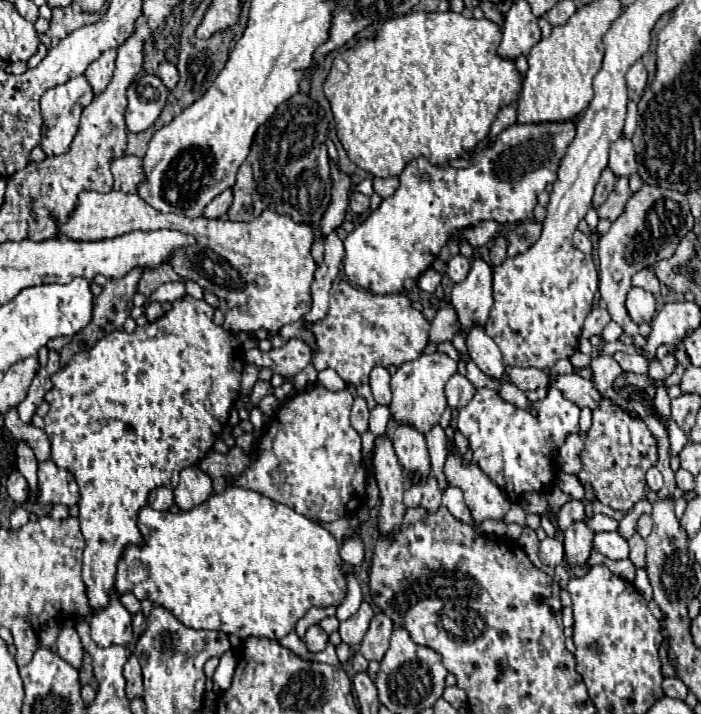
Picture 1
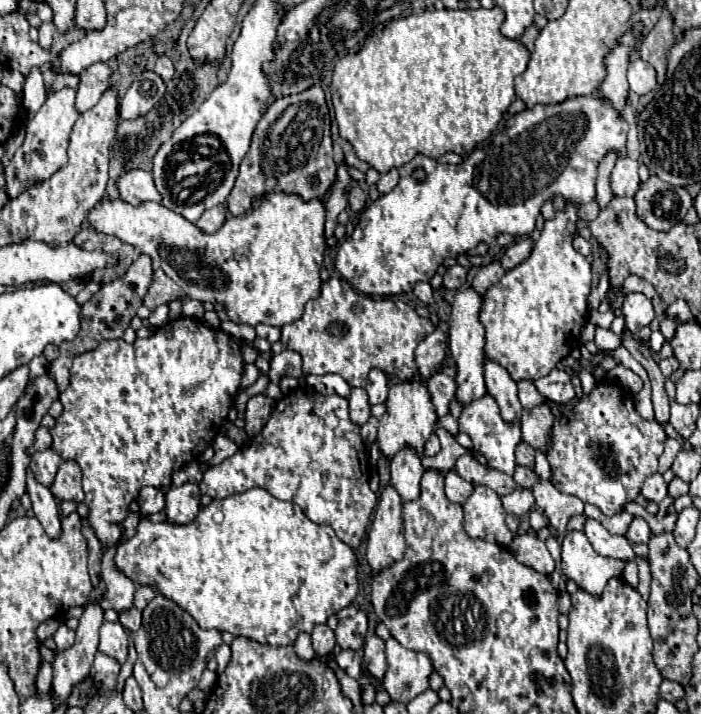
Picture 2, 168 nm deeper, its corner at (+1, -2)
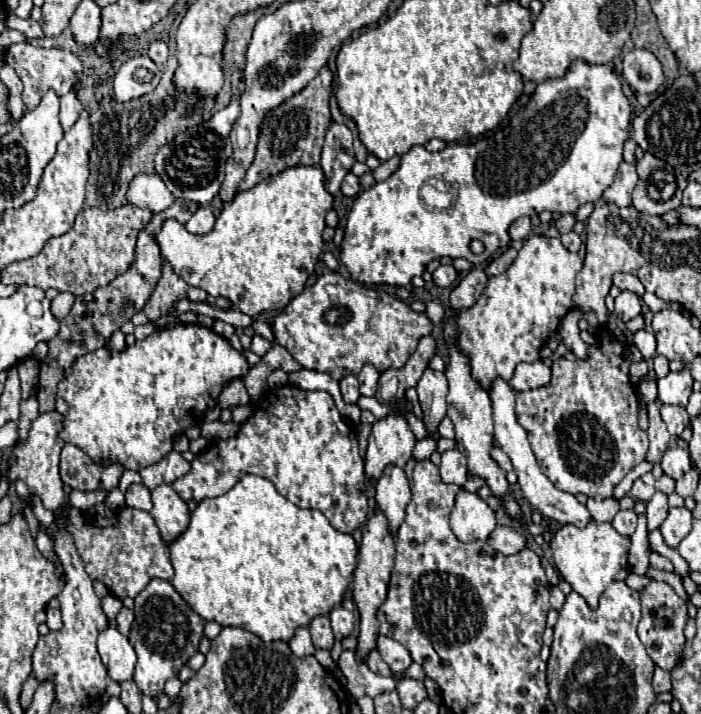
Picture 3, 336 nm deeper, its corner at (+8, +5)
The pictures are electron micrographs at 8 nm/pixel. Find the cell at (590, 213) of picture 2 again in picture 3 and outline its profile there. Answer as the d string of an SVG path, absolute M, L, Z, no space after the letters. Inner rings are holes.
M562 214L556 222L554 222L554 226L556 226L556 230L560 232L560 234L566 234L566 232L570 232L572 230L572 226L574 226L574 216L572 214Z

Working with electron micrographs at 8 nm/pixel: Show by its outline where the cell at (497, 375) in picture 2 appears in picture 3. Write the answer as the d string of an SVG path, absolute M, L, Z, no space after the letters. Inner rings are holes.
M498 378L494 380L492 384L492 390L490 390L490 400L492 400L492 408L494 408L494 438L498 440L500 448L510 456L512 464L514 464L514 472L518 476L518 486L522 488L526 500L538 510L544 514L544 518L552 520L552 522L558 522L558 524L574 524L578 528L584 528L590 520L590 512L586 506L582 506L572 494L568 492L562 492L558 490L550 480L548 476L540 470L534 454L532 454L532 448L530 448L530 442L526 438L526 430L518 424L518 418L516 418L516 412L514 412L514 390L508 386L506 380Z

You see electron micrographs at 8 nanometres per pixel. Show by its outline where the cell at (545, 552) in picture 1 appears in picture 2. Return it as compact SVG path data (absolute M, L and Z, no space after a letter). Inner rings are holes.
M531 533L517 535L513 539L513 543L509 545L509 549L519 563L525 563L527 567L533 567L535 571L539 571L543 575L551 575L555 569L555 561L549 555L545 543Z

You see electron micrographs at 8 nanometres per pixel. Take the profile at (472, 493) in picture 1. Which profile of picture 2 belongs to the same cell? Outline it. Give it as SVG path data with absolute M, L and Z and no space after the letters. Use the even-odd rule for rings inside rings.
M475 485L471 497L463 505L465 511L465 531L469 537L481 537L489 543L497 543L503 547L509 547L513 541L513 533L505 525L505 509L501 503L501 497L485 487Z

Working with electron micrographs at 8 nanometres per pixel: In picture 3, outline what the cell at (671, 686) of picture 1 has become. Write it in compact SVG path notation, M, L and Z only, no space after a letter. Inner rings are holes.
M656 666L656 670L654 670L654 692L658 694L658 692L670 692L670 672L666 672L666 670L662 670L662 668L658 668Z

